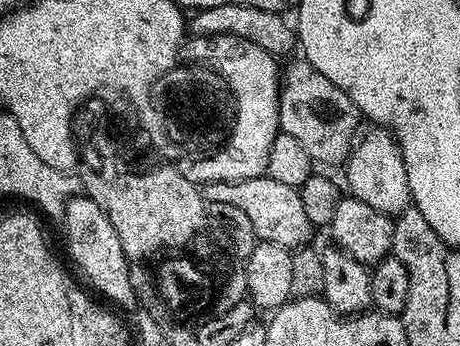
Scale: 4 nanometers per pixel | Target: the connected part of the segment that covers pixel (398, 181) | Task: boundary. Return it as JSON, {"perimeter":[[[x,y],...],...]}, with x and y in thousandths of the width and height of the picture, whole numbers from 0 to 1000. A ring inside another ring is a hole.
{"perimeter":[[[807,370],[787,399],[789,390],[770,413],[763,451],[750,471],[761,569],[820,601],[820,613],[863,624],[896,592],[889,509],[880,497],[880,462],[867,436],[867,416],[839,370]]]}

